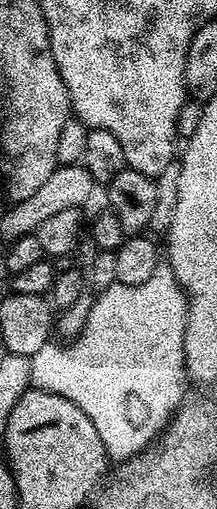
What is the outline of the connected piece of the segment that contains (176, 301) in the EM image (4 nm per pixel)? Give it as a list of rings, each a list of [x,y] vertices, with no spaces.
[[[161,262],[153,276],[142,282],[142,286],[114,283],[99,293],[93,299],[82,334],[75,340],[65,344],[49,342],[38,350],[38,354],[30,357],[31,387],[44,389],[48,384],[80,384],[80,400],[76,405],[84,411],[86,418],[98,416],[98,420],[94,421],[94,430],[98,430],[98,438],[102,438],[105,456],[112,462],[129,460],[158,436],[185,396],[184,331],[187,321],[187,295],[174,278],[171,266]]]

